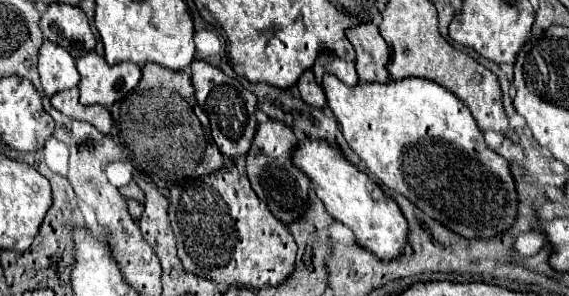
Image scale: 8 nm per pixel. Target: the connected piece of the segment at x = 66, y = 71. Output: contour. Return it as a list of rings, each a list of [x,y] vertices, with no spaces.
[[[44,41],[40,47],[38,71],[40,71],[42,87],[48,95],[78,85],[78,71],[74,59],[68,53],[64,53],[64,49],[60,49],[50,41]]]

